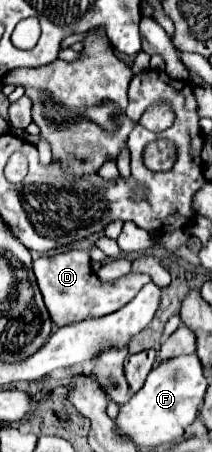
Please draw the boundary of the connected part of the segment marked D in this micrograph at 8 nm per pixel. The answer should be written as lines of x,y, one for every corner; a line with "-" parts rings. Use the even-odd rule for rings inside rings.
77,249
61,251
57,255
47,255
33,261
37,285
55,325
61,327
83,321
87,317
103,317
107,313
113,313
127,305
141,291
141,287
151,281
149,275
125,275
121,279
115,279
115,283
101,283
101,279
97,279
97,275
91,271
89,263
89,255

